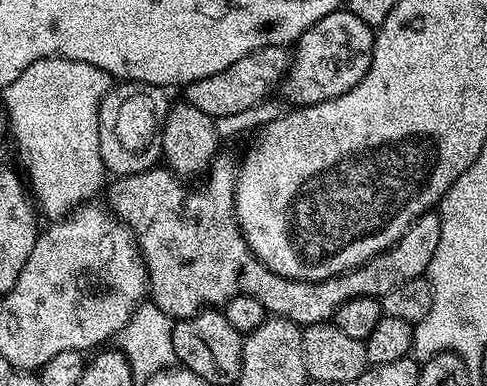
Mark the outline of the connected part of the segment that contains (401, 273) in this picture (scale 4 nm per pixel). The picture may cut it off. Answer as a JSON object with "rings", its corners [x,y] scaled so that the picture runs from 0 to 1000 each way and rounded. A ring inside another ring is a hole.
{"rings":[[[462,394],[448,396],[419,453],[417,469],[398,492],[386,492],[382,474],[345,435],[298,440],[292,451],[240,456],[222,474],[224,523],[220,534],[255,585],[265,588],[281,627],[281,645],[298,679],[298,705],[306,715],[304,769],[347,824],[370,829],[400,819],[423,798],[454,798],[483,767],[515,767],[540,788],[554,816],[587,824],[614,847],[645,845],[657,834],[674,834],[713,777],[731,772],[770,772],[780,777],[819,746],[819,736],[836,736],[836,725],[867,718],[879,702],[885,674],[893,663],[893,642],[901,642],[901,601],[906,598],[903,552],[883,549],[860,560],[828,601],[828,611],[807,637],[797,637],[784,658],[772,658],[727,699],[704,705],[696,715],[680,715],[661,731],[624,731],[598,725],[556,705],[548,684],[540,684],[515,653],[507,622],[495,606],[495,583],[487,575],[478,482],[487,474],[489,422]]]}

